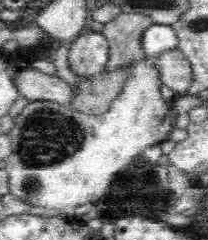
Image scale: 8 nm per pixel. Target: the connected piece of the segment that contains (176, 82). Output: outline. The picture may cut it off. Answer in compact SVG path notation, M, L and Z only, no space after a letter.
M177 46L158 54L154 66L158 71L161 84L166 84L171 88L176 96L187 94L192 78L191 65Z

